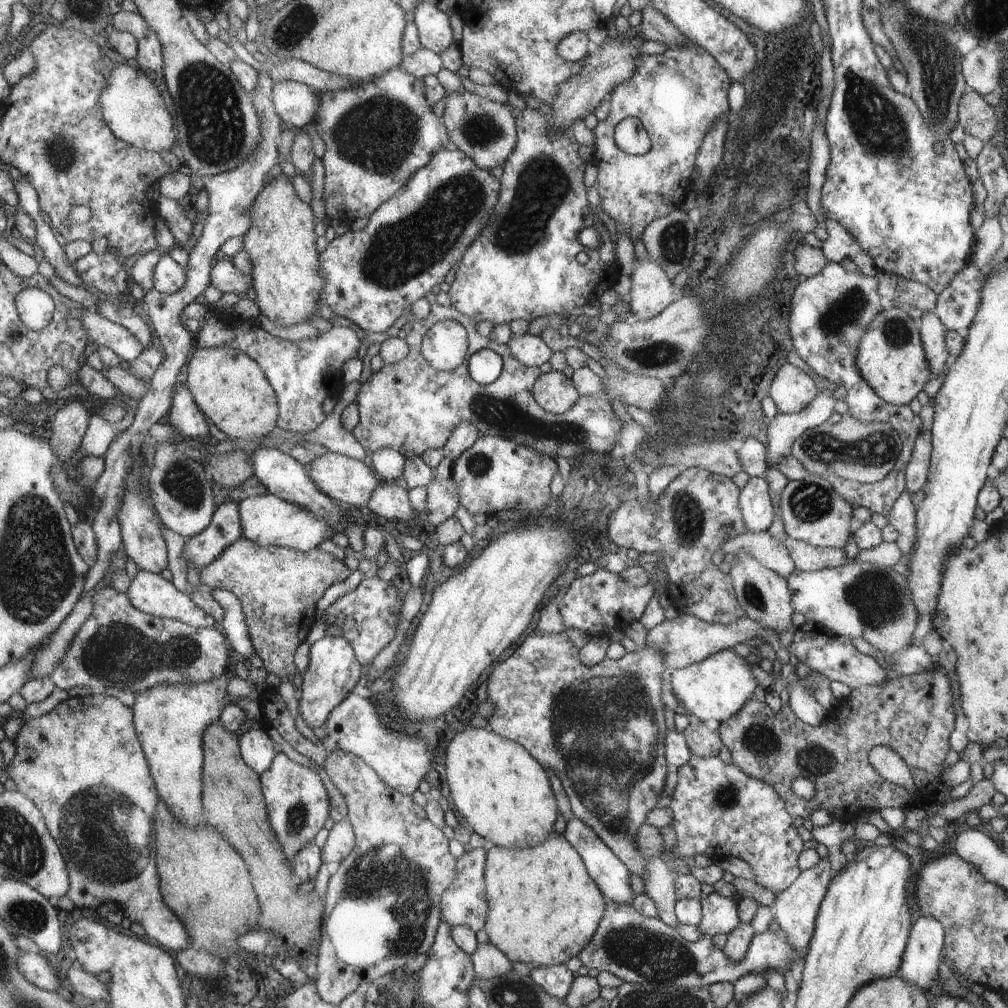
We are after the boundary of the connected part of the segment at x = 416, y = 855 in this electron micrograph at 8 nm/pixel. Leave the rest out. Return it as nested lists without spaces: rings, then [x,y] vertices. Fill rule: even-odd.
[[[336,750],[336,752],[330,752],[330,756],[326,758],[324,762],[324,768],[330,776],[330,780],[334,782],[336,788],[342,792],[342,796],[345,798],[347,804],[347,819],[352,825],[355,832],[356,846],[352,849],[352,852],[343,858],[340,862],[340,866],[335,874],[333,874],[328,882],[327,895],[325,896],[326,904],[323,914],[322,925],[320,926],[320,932],[324,931],[324,938],[332,944],[334,948],[334,956],[336,958],[320,958],[317,960],[318,972],[312,982],[315,983],[317,993],[320,998],[331,1005],[339,1005],[348,994],[356,991],[356,988],[362,984],[362,982],[377,982],[385,980],[388,976],[394,975],[397,971],[404,969],[406,966],[416,960],[420,954],[427,954],[434,942],[434,936],[436,936],[436,930],[440,924],[440,900],[443,900],[444,892],[447,891],[448,886],[456,880],[456,860],[450,850],[448,850],[448,838],[444,836],[444,832],[437,826],[434,826],[428,818],[426,818],[426,812],[424,808],[420,808],[414,800],[412,795],[398,792],[394,788],[388,786],[384,780],[379,776],[379,773],[375,771],[359,756],[354,756],[344,752],[343,750]]]

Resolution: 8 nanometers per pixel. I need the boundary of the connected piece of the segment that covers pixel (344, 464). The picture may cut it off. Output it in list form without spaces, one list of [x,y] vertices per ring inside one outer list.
[[[328,452],[321,456],[315,455],[306,468],[308,476],[315,481],[316,486],[343,507],[364,508],[381,481],[368,460],[356,460],[340,453]]]

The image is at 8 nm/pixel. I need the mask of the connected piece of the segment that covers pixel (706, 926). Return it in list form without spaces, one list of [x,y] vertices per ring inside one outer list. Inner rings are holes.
[[[716,891],[702,898],[702,920],[698,924],[698,930],[702,935],[709,935],[711,938],[716,934],[734,932],[738,927],[738,912],[736,904],[738,900],[722,898]]]

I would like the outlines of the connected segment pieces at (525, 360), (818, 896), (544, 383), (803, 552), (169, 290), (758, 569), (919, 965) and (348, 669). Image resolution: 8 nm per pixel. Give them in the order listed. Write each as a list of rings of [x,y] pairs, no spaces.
[[[529,332],[522,336],[514,336],[507,342],[512,356],[520,361],[520,364],[528,367],[539,367],[548,362],[552,356],[552,350],[544,343],[539,335],[531,335]]]
[[[828,857],[821,858],[816,866],[803,870],[792,886],[780,893],[775,893],[776,900],[774,900],[774,904],[771,906],[773,918],[780,925],[786,940],[790,942],[790,946],[794,950],[800,950],[805,957],[808,954],[820,903],[824,900],[826,892],[828,892],[828,886],[830,886],[832,877],[833,872],[830,869],[830,860],[828,860]]]
[[[554,370],[541,374],[531,392],[544,409],[556,415],[570,412],[580,397],[572,386],[572,379],[567,378],[562,371]]]
[[[788,537],[785,547],[795,568],[802,572],[815,571],[823,568],[834,568],[848,564],[848,556],[844,549],[814,547],[804,541],[796,541]]]
[[[164,252],[162,258],[154,268],[153,288],[164,294],[174,294],[187,283],[187,270],[176,263],[168,252]]]
[[[741,554],[731,557],[732,569],[729,572],[732,580],[735,582],[735,594],[739,603],[744,609],[746,617],[758,626],[768,628],[774,634],[783,634],[784,632],[794,630],[796,625],[792,622],[792,617],[797,612],[795,606],[791,603],[791,589],[784,576],[772,572],[764,564],[760,564],[756,558],[750,554]]]
[[[918,916],[916,924],[912,926],[911,940],[899,964],[899,977],[928,992],[930,986],[939,980],[944,939],[944,927],[939,920],[930,916]]]
[[[324,636],[310,645],[310,664],[302,674],[304,679],[300,690],[299,711],[308,728],[322,728],[328,716],[342,703],[342,698],[350,694],[360,676],[360,664],[354,646],[346,638]]]

